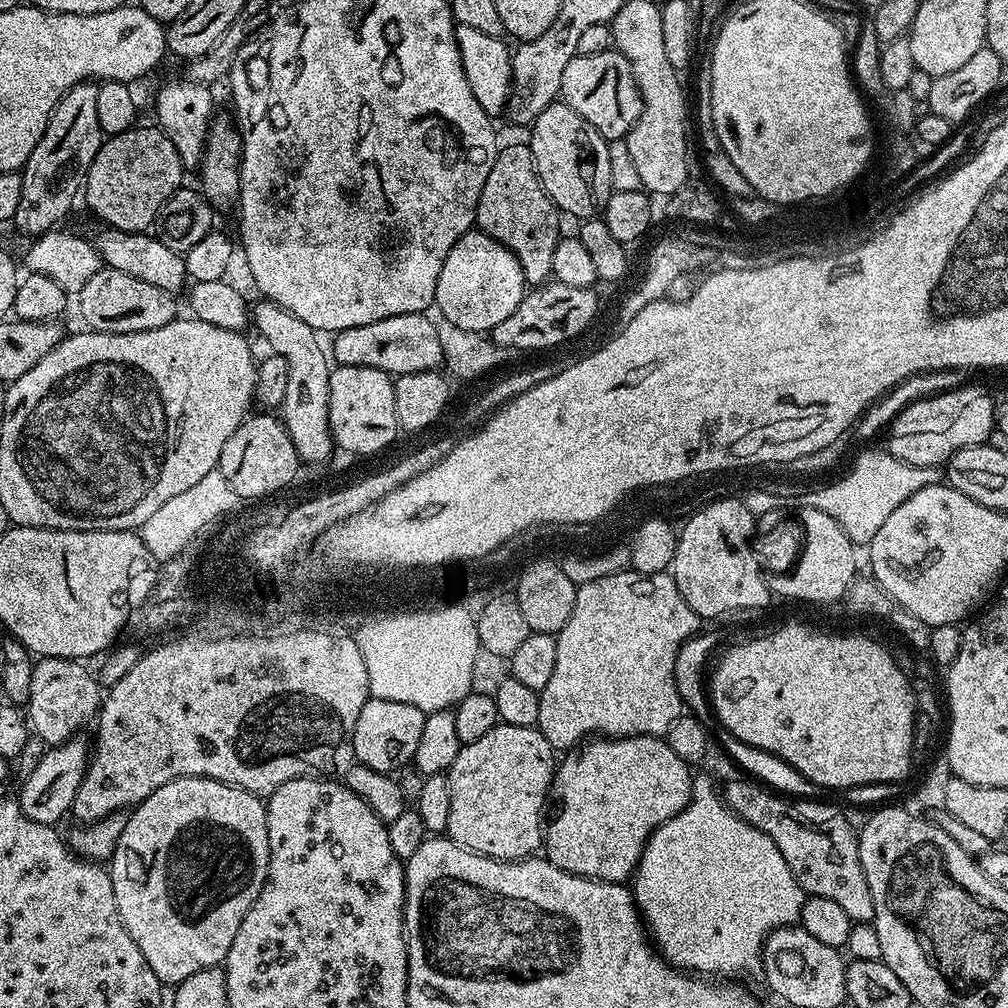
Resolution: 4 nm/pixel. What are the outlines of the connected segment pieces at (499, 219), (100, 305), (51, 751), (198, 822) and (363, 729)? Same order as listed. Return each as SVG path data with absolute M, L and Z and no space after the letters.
M527 143L508 144L505 148L503 145L496 153L494 166L490 166L486 186L482 186L476 207L475 227L512 251L529 285L543 285L551 277L554 246L558 246L562 235L560 219L562 216L556 203L546 194L536 177L531 147Z
M101 266L98 274L93 274L86 286L82 286L74 304L80 307L80 316L88 323L85 325L91 331L126 334L158 330L158 326L166 326L177 319L176 299L173 293L162 290L150 282L142 282L142 278L134 278L131 274L122 274L122 270Z
M73 738L59 746L47 749L48 753L33 766L20 788L18 799L20 808L30 818L39 824L59 825L59 820L69 815L74 798L78 794L78 786L88 768L90 759L90 744L81 738Z
M180 776L162 785L154 794L150 794L140 804L135 805L127 813L128 821L116 843L110 861L110 875L114 886L114 902L118 906L118 914L122 918L122 926L126 926L126 934L142 950L142 958L154 970L161 985L175 986L181 984L190 974L198 974L198 970L206 970L223 965L226 954L230 950L230 942L234 942L234 934L238 934L238 926L246 918L246 910L254 906L254 898L262 894L262 886L268 877L270 866L270 834L268 833L268 810L265 801L259 796L250 794L234 784L223 784L205 776Z
M372 696L362 706L362 714L358 714L358 722L354 726L352 754L355 763L389 774L404 768L418 750L425 715L418 706L410 706L410 702L390 702L386 698Z

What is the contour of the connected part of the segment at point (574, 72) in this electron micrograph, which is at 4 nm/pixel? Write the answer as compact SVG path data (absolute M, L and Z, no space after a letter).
M615 50L570 58L562 74L559 99L570 106L574 114L586 118L586 122L590 122L606 141L625 139L642 114L642 98L630 62Z

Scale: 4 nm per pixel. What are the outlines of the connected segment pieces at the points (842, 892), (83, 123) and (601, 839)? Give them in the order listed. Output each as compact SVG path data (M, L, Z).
M743 779L732 780L722 788L724 803L778 846L805 893L838 902L853 922L875 921L874 898L870 886L866 886L858 832L855 827L852 829L851 822L832 804L819 804L816 798L785 798L755 779Z
M84 81L75 84L60 98L42 138L35 144L21 169L22 193L12 224L28 238L41 236L57 227L75 198L77 200L79 197L89 166L93 164L104 141L95 109L98 88L95 81Z
M621 736L619 738L592 738L587 742L581 743L575 750L569 751L565 760L561 759L556 765L556 775L552 778L551 795L560 799L560 805L556 808L556 813L551 813L550 819L546 824L544 833L543 851L546 853L547 860L554 866L566 870L570 874L585 876L591 880L605 880L611 884L624 884L633 879L638 862L644 853L646 842L670 818L674 818L680 811L692 801L692 781L694 779L693 769L674 750L670 750L667 739L659 736Z

